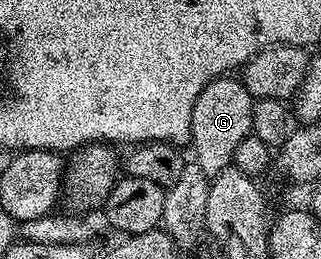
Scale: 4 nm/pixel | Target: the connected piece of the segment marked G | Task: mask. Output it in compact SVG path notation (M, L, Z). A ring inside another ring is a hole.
M226 74L210 80L203 94L199 94L191 114L189 138L191 149L193 148L192 159L210 178L232 165L235 146L239 146L239 142L243 142L243 138L250 136L253 131L251 110L255 98L247 90L244 79L232 80L233 78Z

